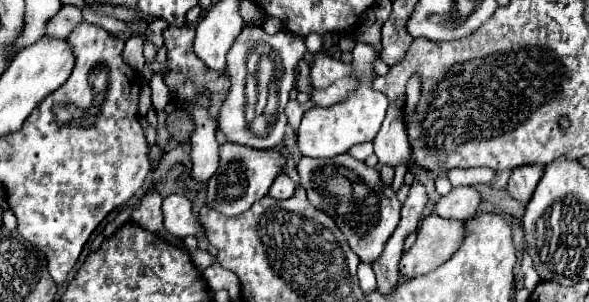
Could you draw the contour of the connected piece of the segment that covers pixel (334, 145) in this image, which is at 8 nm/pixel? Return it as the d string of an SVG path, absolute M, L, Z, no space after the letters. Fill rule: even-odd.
M357 42L353 48L353 68L357 70L357 78L359 78L359 86L357 92L351 94L345 102L339 102L335 106L329 108L319 108L319 110L309 110L303 116L303 122L299 126L299 152L301 156L309 156L309 158L333 158L339 154L349 152L351 146L361 144L361 142L373 142L381 122L385 118L385 112L389 108L389 100L375 92L371 88L373 78L377 76L373 70L373 64L377 60L375 48L363 42Z

